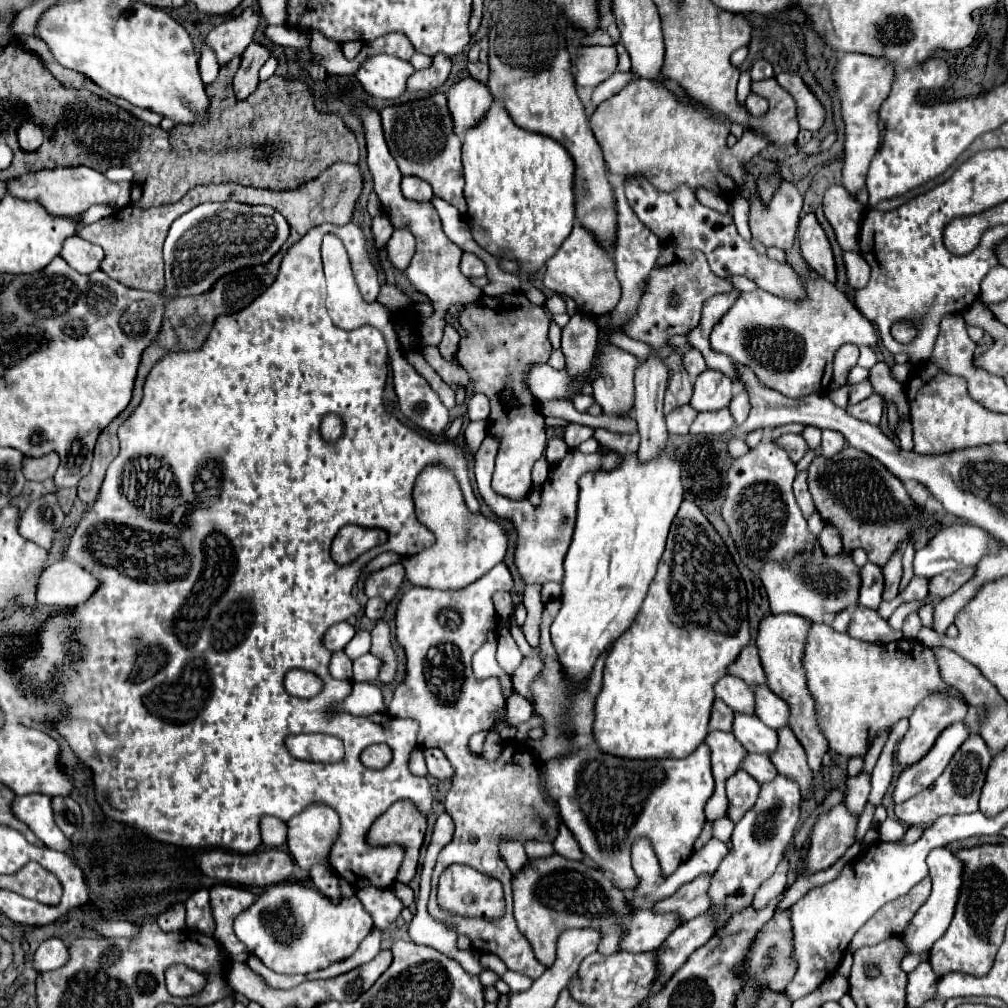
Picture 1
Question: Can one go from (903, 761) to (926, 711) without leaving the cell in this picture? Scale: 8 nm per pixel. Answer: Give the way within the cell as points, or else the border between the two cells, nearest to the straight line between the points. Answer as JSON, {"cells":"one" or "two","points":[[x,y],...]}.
{"cells":"one","points":[[921,723]]}

